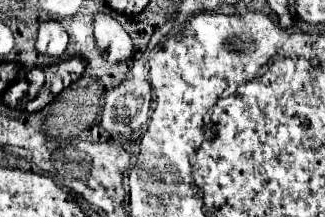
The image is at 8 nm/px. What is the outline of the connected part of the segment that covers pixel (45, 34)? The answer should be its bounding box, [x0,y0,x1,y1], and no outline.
[35,20,69,58]

